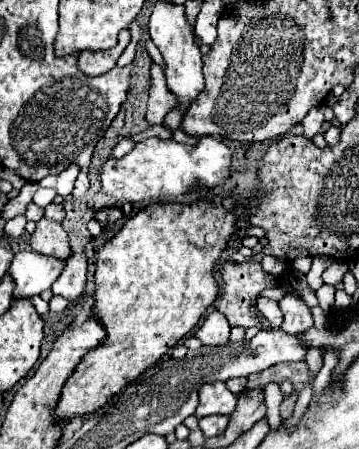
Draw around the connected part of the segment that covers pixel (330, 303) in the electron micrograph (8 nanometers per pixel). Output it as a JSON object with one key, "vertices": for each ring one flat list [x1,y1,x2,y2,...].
{"vertices":[[324,284,316,290,318,304,325,312,330,312,334,308,336,289,332,285]]}

